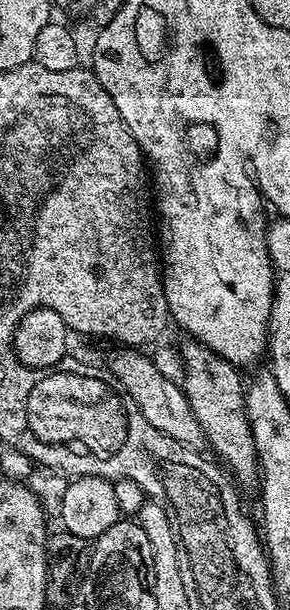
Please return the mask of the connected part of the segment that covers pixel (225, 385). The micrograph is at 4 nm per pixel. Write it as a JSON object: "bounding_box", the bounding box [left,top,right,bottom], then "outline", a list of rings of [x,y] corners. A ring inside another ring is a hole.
{"bounding_box":[177,340,260,482],"outline":[[[187,340],[177,353],[183,363],[182,383],[187,400],[191,404],[193,416],[207,437],[207,446],[215,449],[231,465],[230,473],[243,482],[251,482],[260,477],[259,458],[253,440],[253,432],[247,415],[245,382],[239,379],[240,371],[223,358],[200,348],[194,341]]]}

